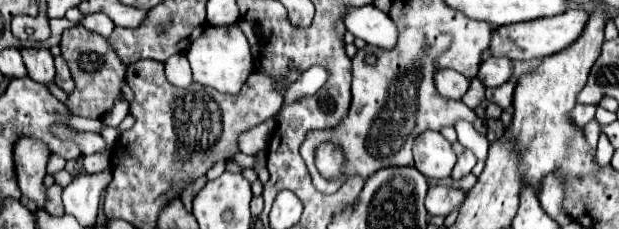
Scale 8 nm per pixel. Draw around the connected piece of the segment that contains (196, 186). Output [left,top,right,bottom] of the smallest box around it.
[181,176,205,212]

